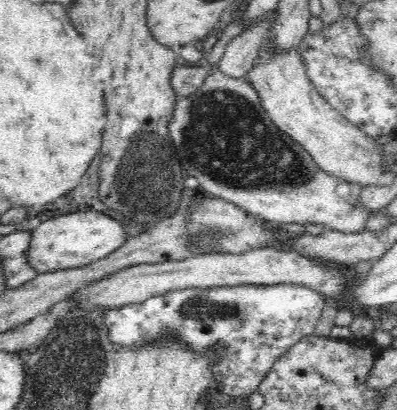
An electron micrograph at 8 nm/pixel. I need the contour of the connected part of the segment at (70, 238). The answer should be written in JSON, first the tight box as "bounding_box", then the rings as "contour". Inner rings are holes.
{"bounding_box":[28,212,128,274],"contour":[[[103,212],[63,214],[41,223],[32,230],[28,260],[37,274],[59,269],[81,268],[113,254],[128,238],[123,224]]]}

